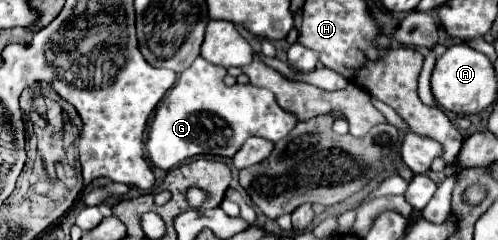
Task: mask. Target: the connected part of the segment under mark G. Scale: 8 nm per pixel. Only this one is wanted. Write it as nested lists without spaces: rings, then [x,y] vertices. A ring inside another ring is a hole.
[[[204,58],[194,60],[194,64],[178,76],[174,88],[160,100],[150,124],[146,150],[154,166],[170,170],[182,160],[202,154],[232,158],[250,136],[278,142],[296,126],[298,118],[282,110],[270,90],[252,84],[226,86],[224,76],[225,68],[214,66]]]

